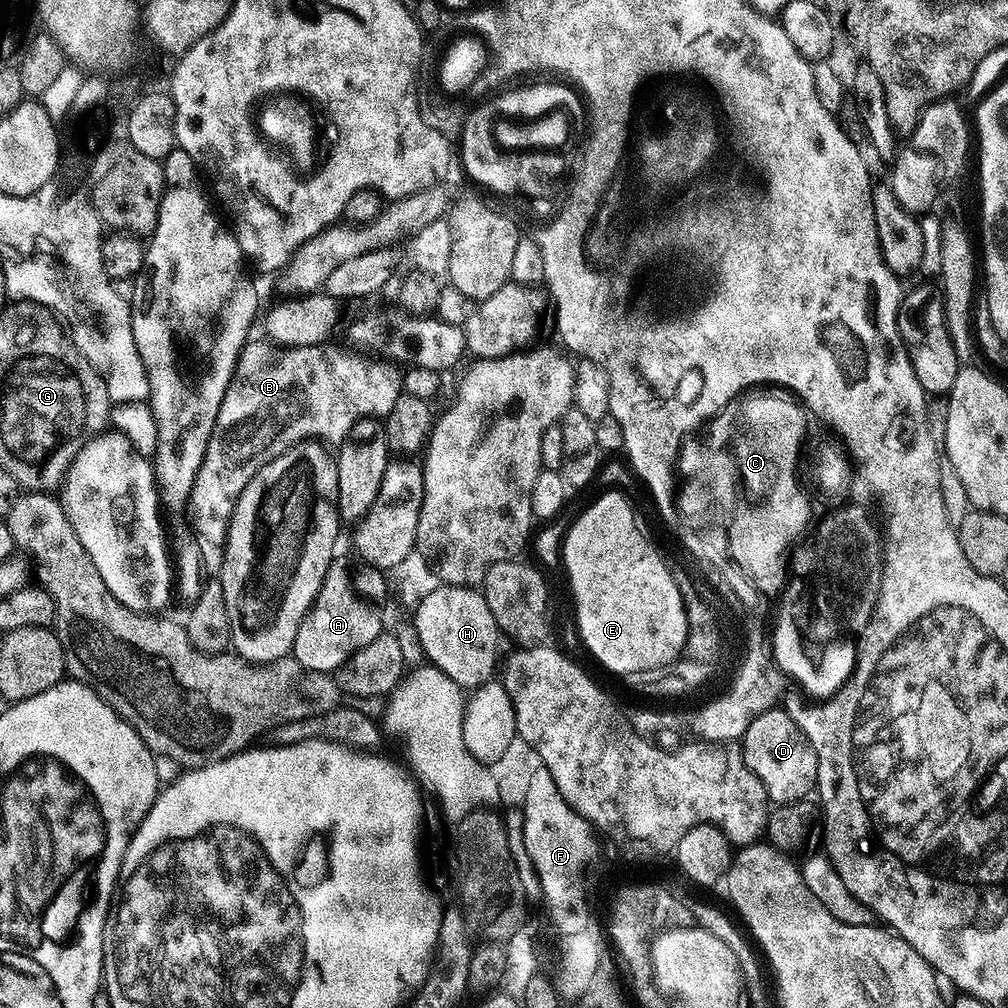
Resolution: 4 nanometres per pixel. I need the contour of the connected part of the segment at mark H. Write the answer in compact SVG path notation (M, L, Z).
M441 583L440 588L420 600L414 615L416 640L428 655L427 663L442 670L459 688L473 690L497 675L496 651L500 648L502 633L486 606L483 591L463 584Z

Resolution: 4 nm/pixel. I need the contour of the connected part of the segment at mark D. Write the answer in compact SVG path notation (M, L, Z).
M777 706L758 714L750 726L746 726L742 737L742 751L746 766L766 786L766 794L773 805L793 804L813 795L818 778L818 754L810 746L810 738L785 712Z

